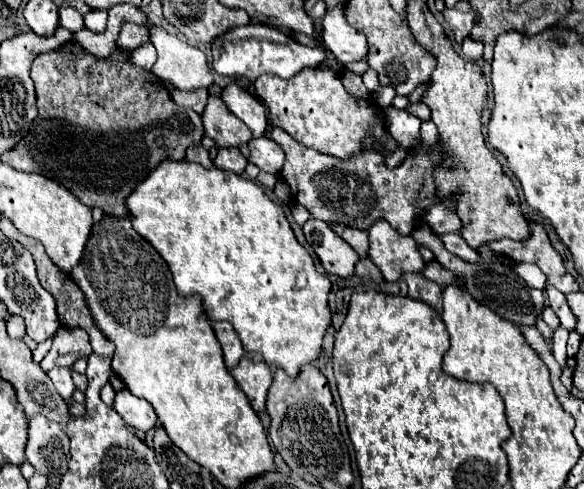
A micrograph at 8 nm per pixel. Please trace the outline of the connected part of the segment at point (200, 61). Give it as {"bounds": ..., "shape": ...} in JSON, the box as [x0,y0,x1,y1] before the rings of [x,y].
{"bounds":[150,24,214,90],"shape":[[[150,24],[150,42],[154,44],[154,48],[158,50],[158,60],[152,68],[152,72],[162,80],[162,82],[172,82],[178,90],[198,90],[198,88],[208,88],[214,82],[212,76],[212,68],[208,64],[208,58],[204,52],[200,52],[198,48],[190,46],[188,42],[180,40],[174,34],[168,34],[162,26]]]}

